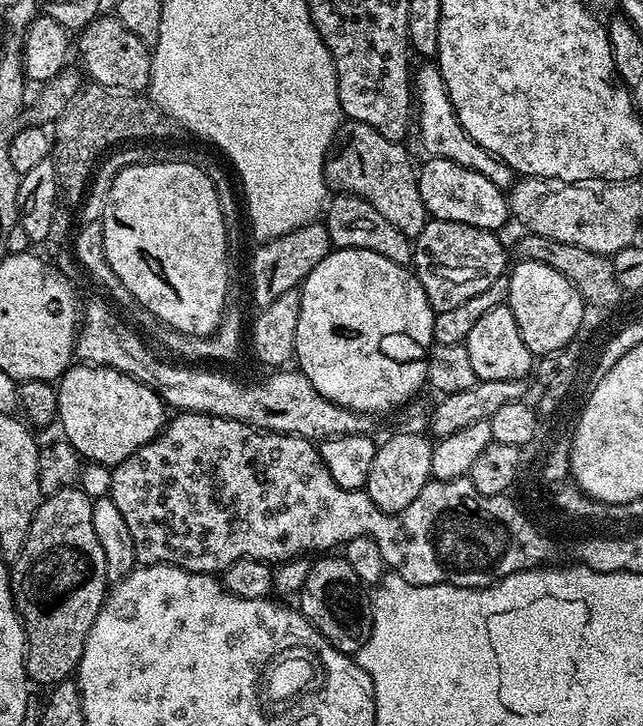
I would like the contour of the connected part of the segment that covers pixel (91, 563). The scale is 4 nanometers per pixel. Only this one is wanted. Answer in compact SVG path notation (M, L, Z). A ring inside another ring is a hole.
M76 486L43 497L30 522L22 554L10 565L12 601L24 626L24 665L33 685L55 686L75 673L90 626L110 588L106 554L94 534L92 503Z

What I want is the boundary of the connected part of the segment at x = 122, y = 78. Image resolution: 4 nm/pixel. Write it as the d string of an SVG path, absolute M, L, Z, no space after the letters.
M104 14L87 24L79 33L80 36L80 60L84 63L83 71L88 71L87 79L93 85L115 88L127 93L143 93L152 82L152 57L149 45L143 44L138 38L138 34L130 34L126 26L122 26L120 21L111 15Z

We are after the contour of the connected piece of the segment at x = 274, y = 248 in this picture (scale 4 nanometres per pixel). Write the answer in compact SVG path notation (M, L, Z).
M324 222L303 224L298 230L261 243L259 247L252 256L252 296L260 306L282 298L282 294L297 291L310 270L333 251L328 226Z

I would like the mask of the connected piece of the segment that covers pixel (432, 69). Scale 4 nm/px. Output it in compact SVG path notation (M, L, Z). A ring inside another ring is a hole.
M424 62L424 65L414 72L414 128L415 131L416 128L420 131L420 144L428 151L429 157L458 162L458 166L466 166L466 170L474 170L482 174L482 178L490 178L494 186L511 189L514 183L512 167L490 154L490 150L478 146L478 142L474 142L470 134L466 134L450 102L450 94L440 73L440 65L435 62Z

